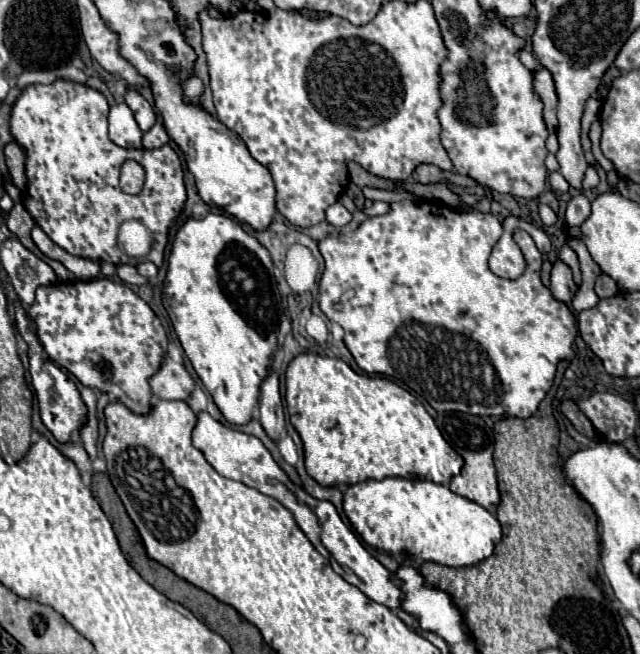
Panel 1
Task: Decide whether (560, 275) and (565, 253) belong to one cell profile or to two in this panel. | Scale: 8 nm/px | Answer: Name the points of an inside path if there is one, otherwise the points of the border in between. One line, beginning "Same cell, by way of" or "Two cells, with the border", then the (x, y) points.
Two cells, with the border (556, 258), (558, 258), (561, 262), (563, 262), (563, 264), (566, 264), (571, 269), (574, 281), (578, 285), (580, 285)

